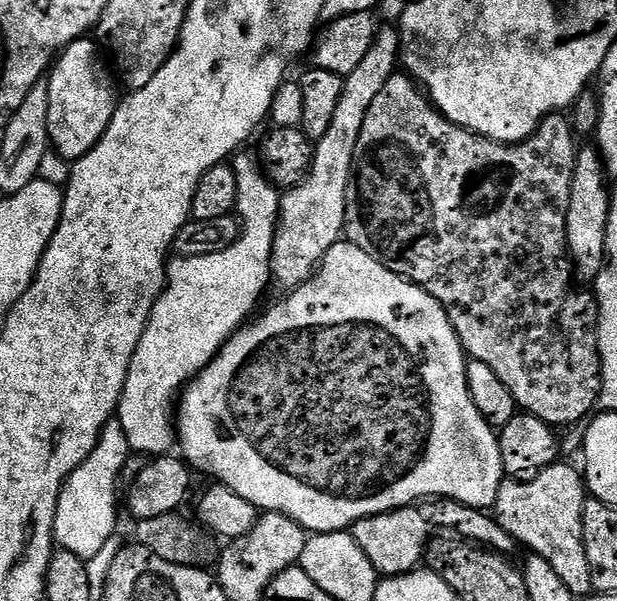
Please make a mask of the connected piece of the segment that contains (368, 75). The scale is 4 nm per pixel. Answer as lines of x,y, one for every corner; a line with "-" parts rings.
384,25
379,33
375,35
373,40
373,48
369,48
365,60
361,60
361,64
357,64
357,68
352,74
346,75
343,79
343,95
337,104
337,112
333,112
333,124
329,124
329,132
325,132
325,136
321,136
321,140
315,143
315,159
311,165
309,176
300,186
286,191
279,199
279,227
275,229
275,239
273,240
273,252
271,253
271,282
279,285
283,292
296,290
299,286
304,286
319,269
319,265
323,263
324,256
329,252
329,248
333,248
344,237
347,228
347,189
353,180
353,171
355,168
355,153
357,152
357,140
361,136
361,124
365,124
365,116
369,112
369,104
373,104
373,100
377,100
377,96
381,96
381,92
385,88
385,84
389,84
389,80
397,72
400,65
399,57
399,31
394,25

